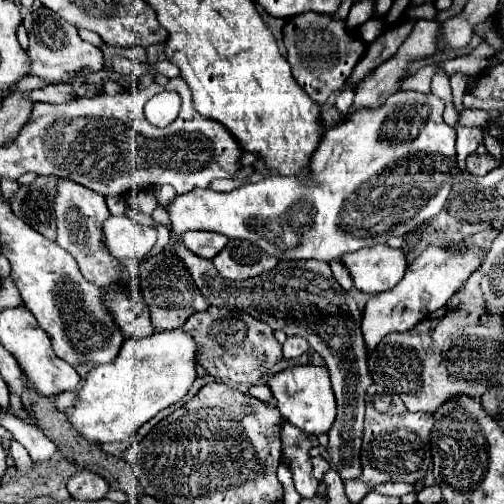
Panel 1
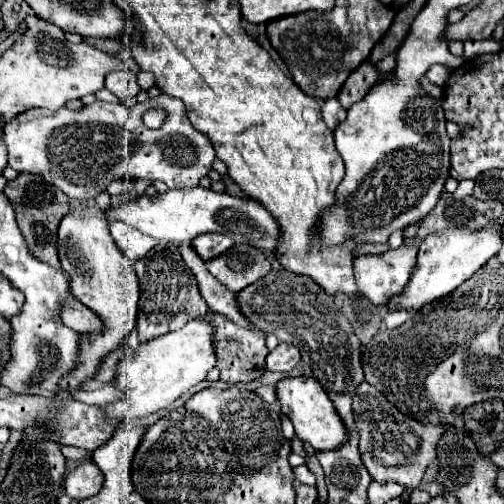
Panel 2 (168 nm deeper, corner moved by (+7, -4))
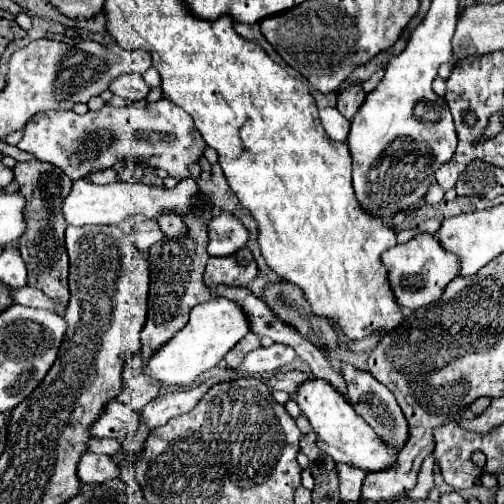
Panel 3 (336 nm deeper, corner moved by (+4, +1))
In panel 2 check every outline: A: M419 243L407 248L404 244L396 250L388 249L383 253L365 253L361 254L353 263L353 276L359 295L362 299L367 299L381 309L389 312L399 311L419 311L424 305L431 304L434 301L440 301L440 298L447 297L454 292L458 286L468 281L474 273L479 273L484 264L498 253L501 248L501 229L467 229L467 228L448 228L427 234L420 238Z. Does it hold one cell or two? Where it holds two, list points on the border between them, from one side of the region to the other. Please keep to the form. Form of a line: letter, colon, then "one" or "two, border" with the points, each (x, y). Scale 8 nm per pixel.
A: two, border (416, 245), (416, 257), (410, 275), (402, 289), (389, 298), (385, 309)

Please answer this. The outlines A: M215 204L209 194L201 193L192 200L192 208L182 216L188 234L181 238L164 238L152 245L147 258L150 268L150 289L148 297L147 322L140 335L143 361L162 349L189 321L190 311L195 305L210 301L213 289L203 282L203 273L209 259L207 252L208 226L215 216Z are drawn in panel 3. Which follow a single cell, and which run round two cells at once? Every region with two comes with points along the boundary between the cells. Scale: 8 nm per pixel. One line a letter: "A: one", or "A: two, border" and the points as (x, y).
A: one

